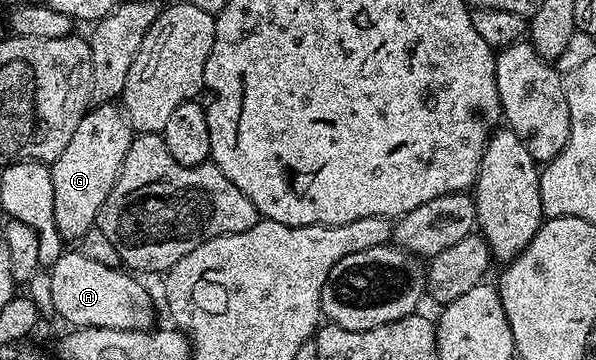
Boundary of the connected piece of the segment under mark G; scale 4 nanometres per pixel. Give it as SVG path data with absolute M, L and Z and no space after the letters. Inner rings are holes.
M99 103L87 110L81 123L77 123L77 131L73 131L73 139L69 139L65 151L50 162L55 227L66 242L78 242L94 228L100 208L113 183L117 183L117 175L123 172L132 136L131 124L123 116L122 108L115 103Z

